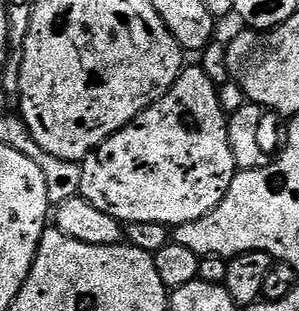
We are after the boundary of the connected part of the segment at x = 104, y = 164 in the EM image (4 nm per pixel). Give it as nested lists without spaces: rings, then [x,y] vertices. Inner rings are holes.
[[[188,65],[181,71],[180,76],[174,81],[174,85],[161,97],[157,103],[152,103],[136,119],[128,123],[120,131],[115,131],[108,140],[100,144],[96,150],[92,151],[82,161],[81,169],[81,187],[79,198],[90,201],[94,209],[106,213],[110,217],[119,219],[121,224],[145,223],[154,221],[155,223],[166,223],[169,228],[175,229],[183,223],[193,223],[198,221],[206,213],[210,213],[222,201],[222,197],[228,191],[228,186],[232,184],[232,178],[236,175],[238,168],[234,161],[234,153],[230,153],[228,144],[228,125],[226,122],[226,113],[219,103],[218,87],[215,83],[208,80],[207,75],[201,69],[201,66]]]

